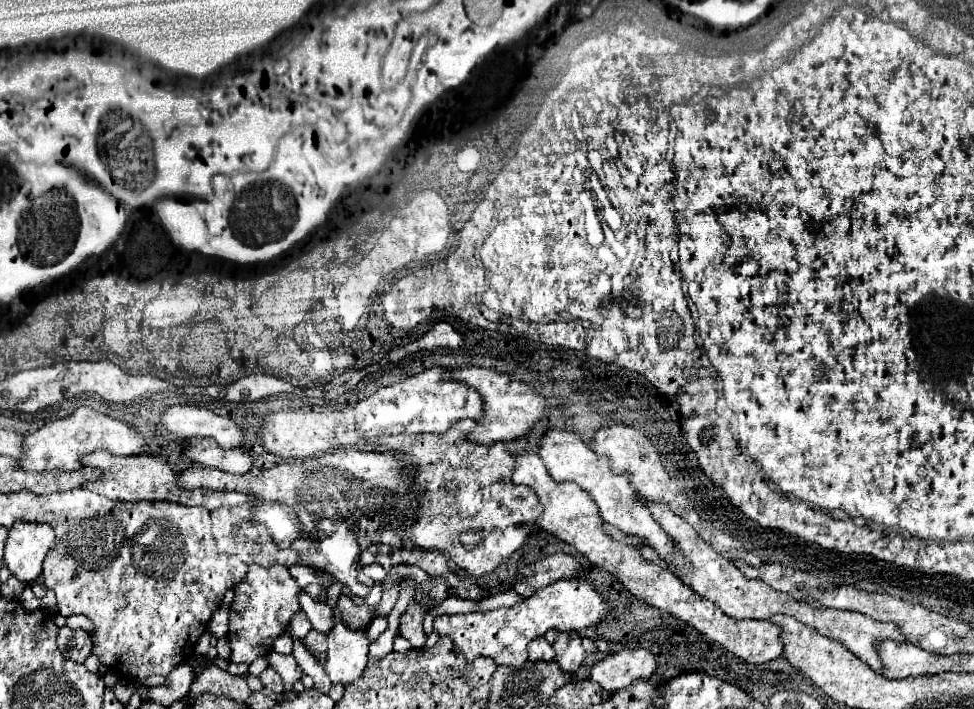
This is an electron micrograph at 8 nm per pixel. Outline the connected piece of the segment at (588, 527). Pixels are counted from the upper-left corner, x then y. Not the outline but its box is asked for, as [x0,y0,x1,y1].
[511,453,783,663]

